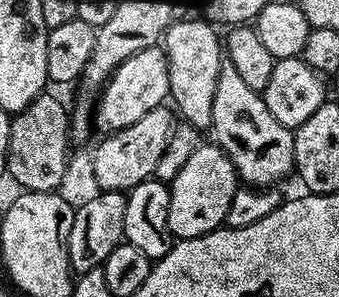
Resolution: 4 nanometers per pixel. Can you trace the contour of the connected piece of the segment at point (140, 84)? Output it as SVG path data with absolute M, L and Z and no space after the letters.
M163 48L143 49L130 59L126 59L104 82L104 88L98 94L94 105L94 125L105 134L117 133L120 129L130 127L130 123L138 123L146 111L161 108L170 97L170 75L168 74L168 56Z

